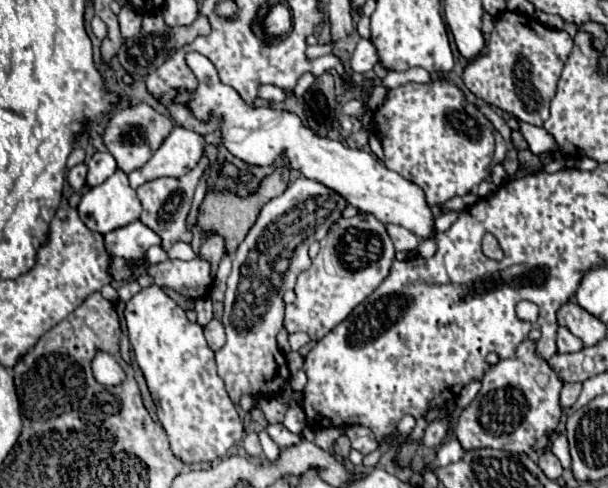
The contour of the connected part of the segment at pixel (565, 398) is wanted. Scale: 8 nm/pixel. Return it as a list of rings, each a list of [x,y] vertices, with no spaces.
[[[563,383],[561,395],[559,395],[561,409],[567,409],[567,407],[571,407],[571,405],[577,401],[579,393],[581,393],[581,383]]]

